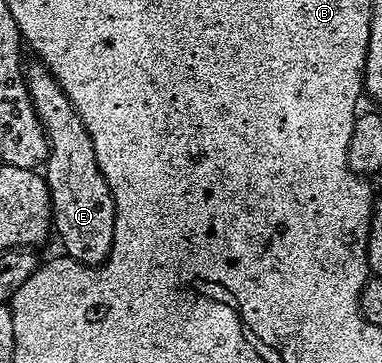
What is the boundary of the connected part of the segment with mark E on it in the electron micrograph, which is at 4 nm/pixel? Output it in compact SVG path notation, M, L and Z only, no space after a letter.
M33 63L33 66L24 70L25 86L29 98L37 112L37 118L45 129L45 138L49 140L49 158L43 166L43 176L49 188L49 197L53 200L52 228L55 237L61 240L64 256L75 259L84 265L101 265L109 258L111 243L115 239L115 203L113 193L107 187L107 179L103 179L103 171L99 171L97 152L91 147L91 135L87 135L87 127L83 119L75 111L75 107L67 99L65 91L51 75L47 65Z

